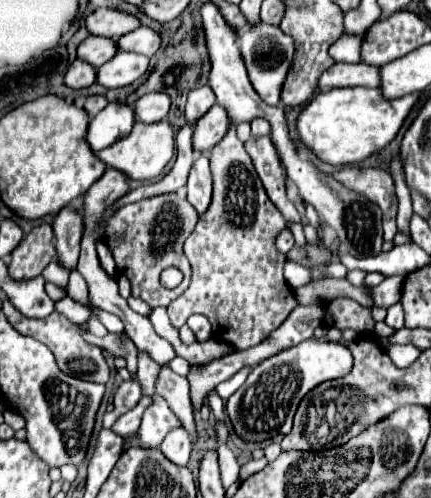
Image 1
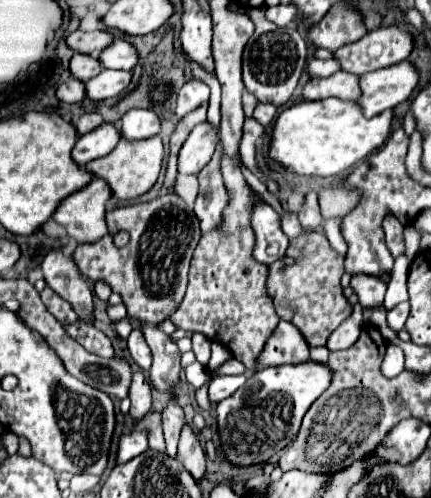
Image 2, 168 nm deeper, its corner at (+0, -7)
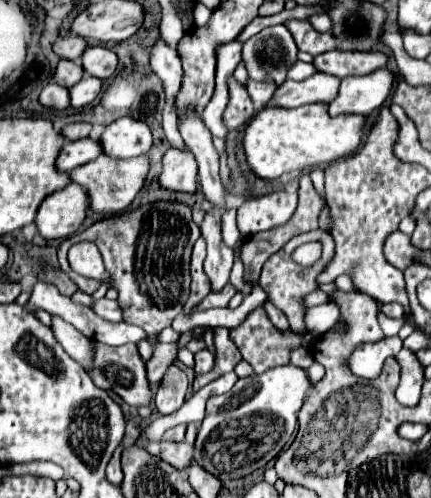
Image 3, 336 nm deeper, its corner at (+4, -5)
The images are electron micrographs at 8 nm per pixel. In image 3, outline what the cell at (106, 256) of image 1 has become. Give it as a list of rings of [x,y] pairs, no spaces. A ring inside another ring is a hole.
[[[79,243],[69,249],[69,265],[75,269],[79,275],[87,275],[93,279],[101,279],[103,285],[92,294],[94,300],[105,297],[111,288],[109,284],[110,276],[105,273],[101,253],[93,243]]]

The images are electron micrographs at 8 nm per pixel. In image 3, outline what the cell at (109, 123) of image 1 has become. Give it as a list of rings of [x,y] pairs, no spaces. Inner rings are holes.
[[[77,139],[77,141],[65,141],[59,157],[57,157],[57,169],[59,171],[71,171],[79,165],[85,165],[93,159],[97,159],[103,153],[99,139]]]

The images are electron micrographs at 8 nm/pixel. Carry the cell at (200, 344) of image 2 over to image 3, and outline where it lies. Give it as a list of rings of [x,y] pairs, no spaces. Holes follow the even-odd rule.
[[[201,349],[195,353],[195,373],[207,373],[209,369],[213,369],[213,355],[207,349]]]

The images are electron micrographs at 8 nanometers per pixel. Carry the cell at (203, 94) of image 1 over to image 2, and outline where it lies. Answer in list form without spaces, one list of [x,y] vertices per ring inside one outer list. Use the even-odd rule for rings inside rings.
[[[191,79],[181,87],[181,93],[175,103],[175,115],[177,117],[187,115],[189,111],[193,111],[205,101],[209,101],[209,87],[199,79]]]

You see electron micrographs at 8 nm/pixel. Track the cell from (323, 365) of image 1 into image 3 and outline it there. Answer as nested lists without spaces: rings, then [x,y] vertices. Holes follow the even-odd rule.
[[[295,365],[273,367],[261,375],[239,379],[231,391],[211,397],[197,433],[195,459],[221,481],[231,481],[265,467],[285,447],[297,425],[297,413],[311,389],[307,373]]]

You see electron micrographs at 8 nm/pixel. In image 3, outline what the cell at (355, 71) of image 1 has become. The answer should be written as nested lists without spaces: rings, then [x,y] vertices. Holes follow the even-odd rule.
[[[315,73],[305,81],[285,81],[285,85],[277,87],[273,99],[269,105],[279,107],[299,107],[307,103],[329,103],[339,93],[341,79],[327,75],[327,73]]]

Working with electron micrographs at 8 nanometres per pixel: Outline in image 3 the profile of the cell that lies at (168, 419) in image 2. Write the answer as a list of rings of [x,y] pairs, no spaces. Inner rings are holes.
[[[171,365],[165,371],[161,385],[157,389],[155,397],[157,411],[161,415],[171,415],[185,403],[185,393],[187,393],[187,375],[177,365]]]

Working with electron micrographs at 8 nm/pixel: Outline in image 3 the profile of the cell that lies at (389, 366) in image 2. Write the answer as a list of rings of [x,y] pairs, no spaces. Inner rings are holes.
[[[385,337],[379,343],[373,345],[359,345],[351,359],[349,359],[349,369],[365,379],[375,379],[381,375],[383,363],[387,357],[395,357],[403,347],[403,341],[395,337]]]

